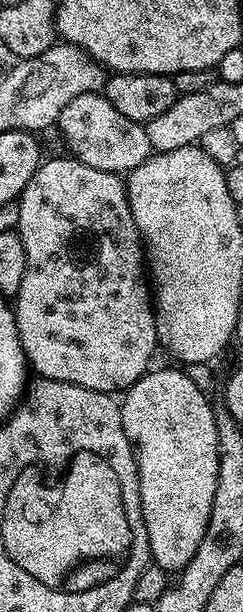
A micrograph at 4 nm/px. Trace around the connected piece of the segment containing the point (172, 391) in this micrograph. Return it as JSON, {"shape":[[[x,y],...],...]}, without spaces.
{"shape":[[[157,368],[151,369],[145,374],[140,380],[136,380],[136,384],[132,384],[130,389],[125,391],[124,397],[126,399],[121,399],[120,409],[122,412],[122,423],[124,424],[124,432],[128,436],[131,446],[134,447],[134,463],[138,465],[138,477],[136,479],[136,497],[138,499],[138,505],[140,507],[140,516],[144,520],[144,528],[148,532],[148,544],[150,545],[150,557],[152,559],[153,565],[164,568],[168,572],[180,572],[188,564],[188,560],[192,560],[192,556],[196,556],[196,548],[200,548],[200,540],[204,540],[204,528],[208,528],[208,516],[212,512],[212,496],[216,496],[216,476],[218,475],[218,437],[216,436],[216,422],[214,420],[214,415],[216,413],[215,407],[210,407],[210,402],[206,397],[208,397],[207,391],[201,390],[196,384],[192,384],[189,373],[182,368],[174,368],[178,370],[157,370]]]}

